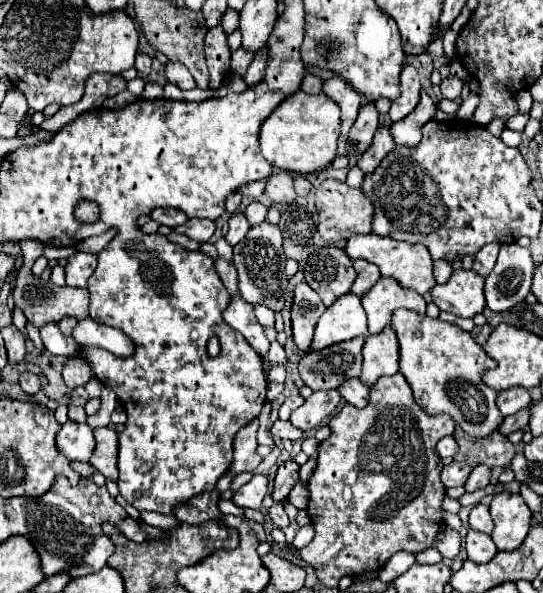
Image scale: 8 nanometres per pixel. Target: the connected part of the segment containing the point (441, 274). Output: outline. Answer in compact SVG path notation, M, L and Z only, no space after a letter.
M444 261L434 263L434 279L436 279L436 283L446 283L450 279L450 275L452 275L450 263L446 263L446 265L444 265Z

